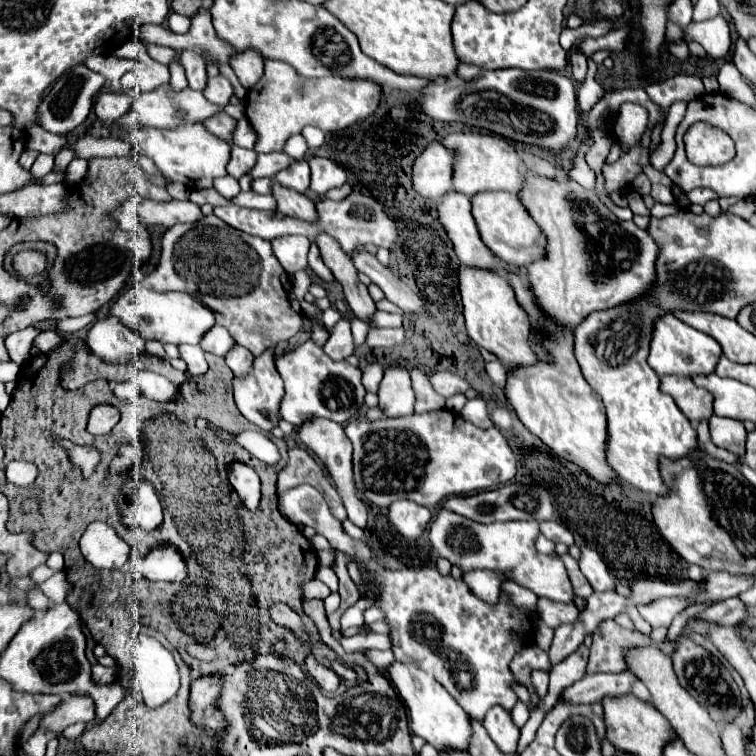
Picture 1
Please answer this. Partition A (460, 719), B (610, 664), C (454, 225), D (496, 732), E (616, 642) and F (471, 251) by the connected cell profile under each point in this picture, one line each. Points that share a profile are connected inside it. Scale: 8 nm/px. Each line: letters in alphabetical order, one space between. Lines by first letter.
A
B E
C F
D

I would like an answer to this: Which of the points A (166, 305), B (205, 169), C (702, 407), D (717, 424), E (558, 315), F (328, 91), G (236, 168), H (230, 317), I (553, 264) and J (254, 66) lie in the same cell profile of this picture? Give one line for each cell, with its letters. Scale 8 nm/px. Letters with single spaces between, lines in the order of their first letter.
A
B
C
D
E I
F
G
H
J

